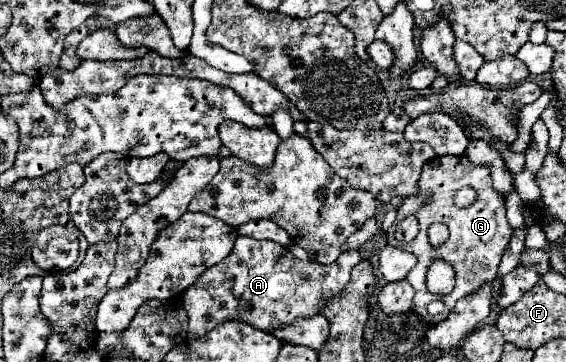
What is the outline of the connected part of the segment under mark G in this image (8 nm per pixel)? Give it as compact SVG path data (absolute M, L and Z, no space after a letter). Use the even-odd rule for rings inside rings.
M444 155L444 157L432 159L430 163L424 165L422 175L420 175L420 181L418 181L418 187L428 187L428 195L430 195L428 201L416 199L416 197L406 197L404 203L398 207L396 223L386 231L386 237L388 237L388 243L390 245L400 247L404 251L410 251L410 253L414 253L418 257L416 267L406 277L406 281L416 291L412 311L416 311L418 315L422 315L422 319L426 319L430 325L436 325L436 323L444 321L444 315L448 315L454 309L454 305L456 305L458 299L476 293L482 285L488 285L488 283L492 283L496 279L496 271L498 271L500 259L502 259L502 255L504 255L504 251L506 251L506 247L508 247L508 243L512 239L512 227L506 221L504 195L498 193L492 187L490 167L488 165L474 165L466 155ZM460 187L480 187L480 199L476 199L470 207L462 207L462 209L456 207L454 205L454 195L456 195L456 191ZM408 215L414 215L418 219L420 231L418 231L418 235L410 243L396 241L396 237L394 237L396 225L402 219L406 219ZM432 223L444 223L450 229L448 241L442 243L440 247L432 247L428 243L428 227ZM436 257L452 263L452 267L456 271L454 291L450 295L444 295L444 297L432 295L426 289L426 283L424 283L424 269ZM434 299L444 301L444 305L446 305L444 313L440 313L440 315L428 315L426 313L426 305L430 301L434 301Z

